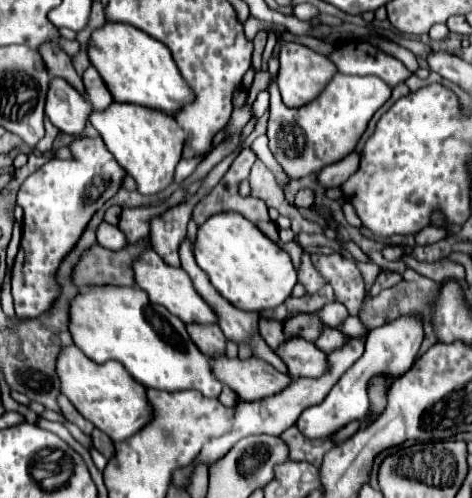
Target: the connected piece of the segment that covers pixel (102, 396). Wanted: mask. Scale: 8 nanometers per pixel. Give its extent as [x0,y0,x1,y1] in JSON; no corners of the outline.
[57,345,155,441]

